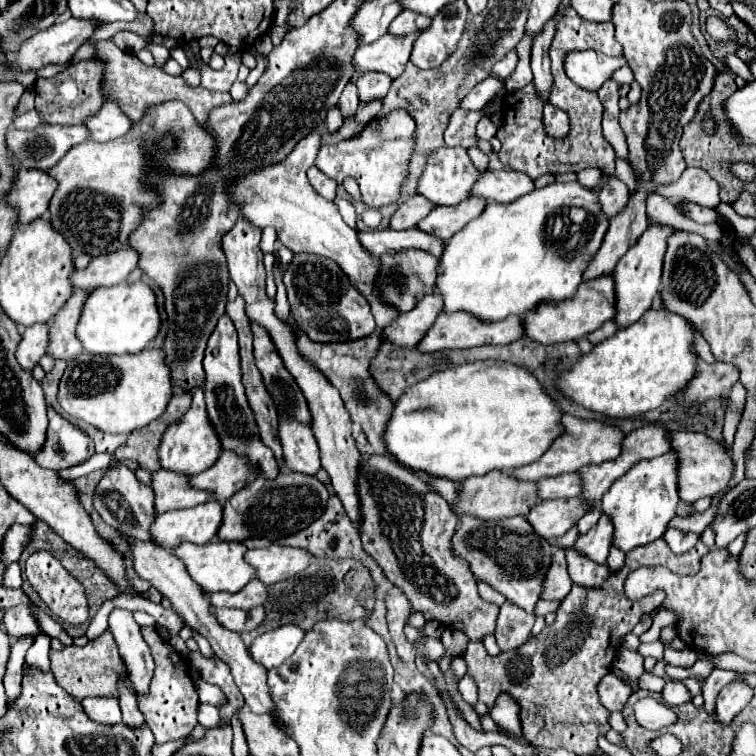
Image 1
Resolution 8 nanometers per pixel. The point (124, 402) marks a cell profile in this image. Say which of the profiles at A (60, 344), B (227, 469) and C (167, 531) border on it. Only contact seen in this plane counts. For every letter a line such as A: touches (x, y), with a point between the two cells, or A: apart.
A: touches (75, 355)
B: apart
C: apart

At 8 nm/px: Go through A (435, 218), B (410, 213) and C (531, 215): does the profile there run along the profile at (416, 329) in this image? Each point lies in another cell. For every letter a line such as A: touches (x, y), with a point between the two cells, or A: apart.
A: apart
B: apart
C: touches (441, 299)

